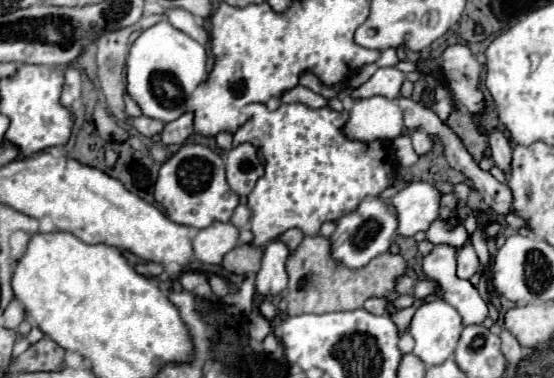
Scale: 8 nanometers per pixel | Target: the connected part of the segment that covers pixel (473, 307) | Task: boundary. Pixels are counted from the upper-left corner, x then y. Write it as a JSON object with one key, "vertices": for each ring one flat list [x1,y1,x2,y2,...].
{"vertices":[[437,244,425,258,423,258,423,274,427,280,433,280,437,284,435,288,435,296,439,296,441,300,445,300,447,304,455,306,457,312,463,318,463,326,469,324,483,324,485,318,489,316,489,308,487,302,481,298,479,290,469,282,469,280,461,280,457,276,457,248,449,246,449,244]]}

